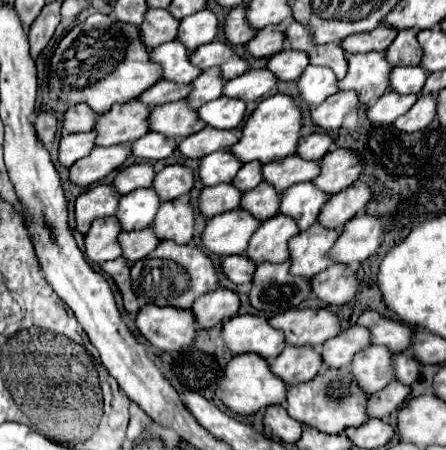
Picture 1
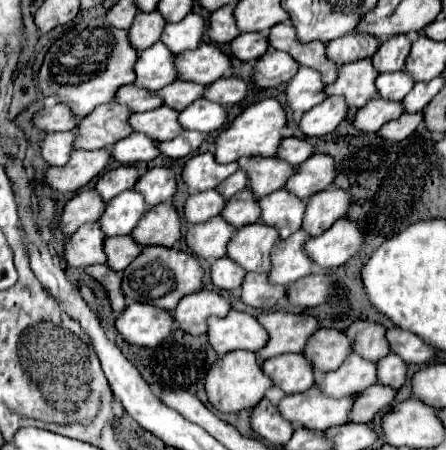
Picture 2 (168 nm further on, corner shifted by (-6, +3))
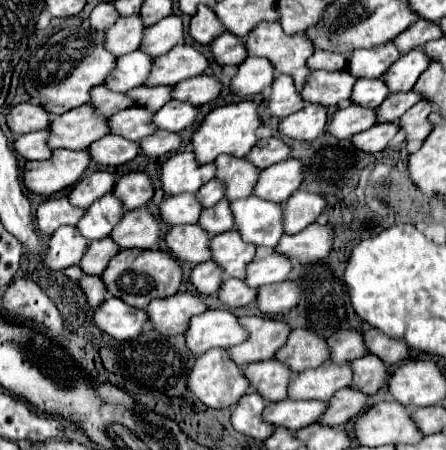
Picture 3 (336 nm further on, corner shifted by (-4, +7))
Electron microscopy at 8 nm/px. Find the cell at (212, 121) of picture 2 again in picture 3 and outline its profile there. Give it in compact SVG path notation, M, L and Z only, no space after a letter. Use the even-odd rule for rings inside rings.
M170 100L168 104L164 104L164 108L160 108L152 116L152 122L156 124L156 128L168 130L168 132L180 132L180 130L192 126L196 122L196 116L198 116L196 106Z

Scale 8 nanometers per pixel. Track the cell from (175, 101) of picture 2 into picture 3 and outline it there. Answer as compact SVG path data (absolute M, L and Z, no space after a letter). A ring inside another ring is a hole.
M140 86L132 88L132 92L126 92L126 96L132 96L132 100L136 100L138 106L156 112L170 100L170 92L172 86Z

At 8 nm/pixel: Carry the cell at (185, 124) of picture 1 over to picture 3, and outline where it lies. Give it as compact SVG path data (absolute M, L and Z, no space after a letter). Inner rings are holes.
M132 106L124 112L116 112L112 118L108 118L110 132L124 136L132 142L140 142L144 136L150 136L156 132L156 126L152 124L152 112L142 106Z

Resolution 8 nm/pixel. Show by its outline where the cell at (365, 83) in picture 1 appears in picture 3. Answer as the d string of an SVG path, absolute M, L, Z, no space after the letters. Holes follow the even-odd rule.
M346 70L340 72L310 72L300 96L304 102L322 104L322 106L336 106L342 100L348 100L352 94L356 78L350 76Z

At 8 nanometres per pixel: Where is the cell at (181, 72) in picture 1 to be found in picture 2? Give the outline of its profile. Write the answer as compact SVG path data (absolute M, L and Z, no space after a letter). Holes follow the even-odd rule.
M156 42L138 54L134 72L136 72L134 84L148 90L160 90L178 80L174 54L162 42Z

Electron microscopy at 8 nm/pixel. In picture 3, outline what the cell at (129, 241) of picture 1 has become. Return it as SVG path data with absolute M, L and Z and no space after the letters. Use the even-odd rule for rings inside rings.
M112 238L88 242L88 252L84 252L84 258L80 260L80 268L88 272L90 276L100 276L102 270L108 266L108 262L120 252L120 248L114 244Z

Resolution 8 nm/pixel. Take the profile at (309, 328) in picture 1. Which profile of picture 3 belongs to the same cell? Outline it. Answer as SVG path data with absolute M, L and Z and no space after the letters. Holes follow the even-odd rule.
M242 316L240 324L246 328L248 340L228 348L230 360L234 360L240 368L252 362L274 358L276 350L286 344L286 338L292 330L288 324L264 316Z

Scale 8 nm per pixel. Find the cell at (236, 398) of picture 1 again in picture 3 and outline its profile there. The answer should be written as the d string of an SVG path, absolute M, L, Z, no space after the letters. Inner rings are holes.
M224 348L198 356L188 374L188 390L208 408L234 408L248 388L248 380Z

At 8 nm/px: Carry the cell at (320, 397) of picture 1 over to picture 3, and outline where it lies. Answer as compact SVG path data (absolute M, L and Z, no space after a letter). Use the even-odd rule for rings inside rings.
M286 398L280 402L270 402L264 408L262 418L272 426L282 426L282 428L288 428L290 432L296 432L308 424L314 424L324 412L324 408L326 408L326 402L320 402L320 400Z

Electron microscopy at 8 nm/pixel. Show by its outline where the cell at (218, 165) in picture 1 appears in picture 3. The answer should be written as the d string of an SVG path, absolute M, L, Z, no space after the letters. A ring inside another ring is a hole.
M182 150L174 152L168 160L160 166L160 184L162 190L176 196L184 192L198 192L208 180L214 178L214 164L198 164L194 152Z

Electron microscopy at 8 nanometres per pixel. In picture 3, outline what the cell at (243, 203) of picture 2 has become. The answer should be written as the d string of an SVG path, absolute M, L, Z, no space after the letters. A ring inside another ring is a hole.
M222 198L216 206L202 210L200 220L196 224L200 224L200 228L204 228L210 236L222 234L232 230L234 222L232 222L232 212L230 212L230 202L226 198Z

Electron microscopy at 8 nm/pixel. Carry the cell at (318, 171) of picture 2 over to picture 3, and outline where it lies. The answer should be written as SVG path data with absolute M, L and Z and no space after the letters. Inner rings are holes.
M288 158L284 162L264 168L252 194L262 200L282 204L292 196L294 190L298 190L300 184L302 184L302 162Z

